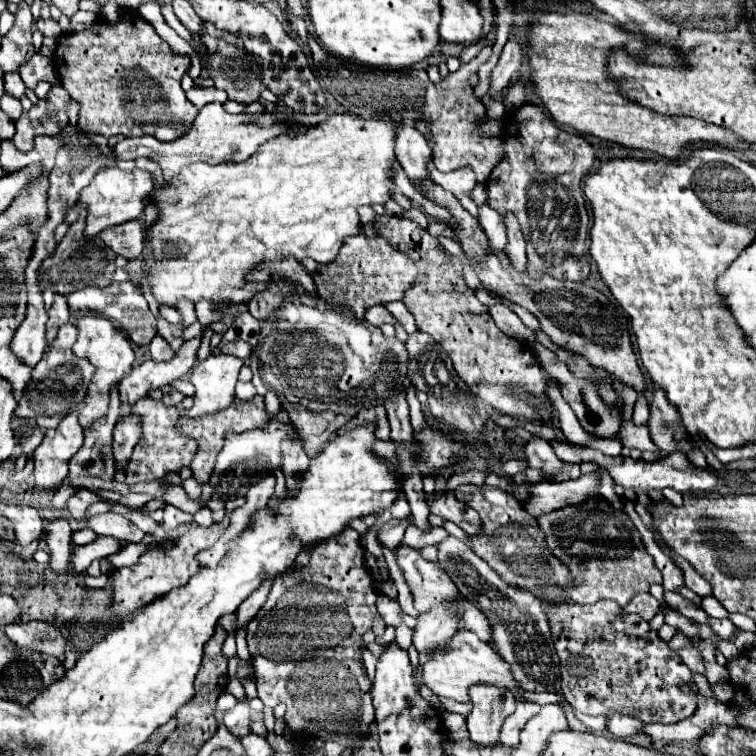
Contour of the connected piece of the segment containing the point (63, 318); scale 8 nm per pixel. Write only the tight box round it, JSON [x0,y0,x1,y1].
[45,294,71,346]

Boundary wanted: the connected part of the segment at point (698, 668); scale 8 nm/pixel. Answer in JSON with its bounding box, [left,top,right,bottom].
[679,646,705,674]

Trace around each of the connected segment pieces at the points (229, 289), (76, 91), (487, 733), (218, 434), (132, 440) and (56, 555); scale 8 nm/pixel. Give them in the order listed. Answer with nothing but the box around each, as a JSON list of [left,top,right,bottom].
[[125,114,399,306],[55,10,197,140],[467,684,515,746],[179,396,289,484],[113,412,141,470],[45,518,71,574]]

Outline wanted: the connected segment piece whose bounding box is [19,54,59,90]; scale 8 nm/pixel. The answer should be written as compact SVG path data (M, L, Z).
M35 54L33 60L29 60L27 66L23 66L23 68L19 70L19 74L21 74L21 78L27 78L25 84L27 84L27 88L31 88L31 90L35 90L40 81L47 81L52 85L57 84L59 81L58 74L56 69L53 68L51 60L43 58L43 56L39 56L39 54Z

